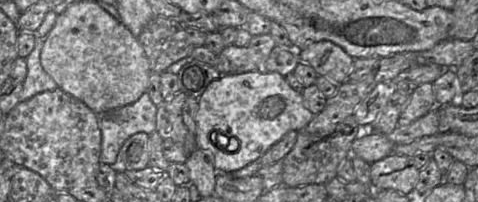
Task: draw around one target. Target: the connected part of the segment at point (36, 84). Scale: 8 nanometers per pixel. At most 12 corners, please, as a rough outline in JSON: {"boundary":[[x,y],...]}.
{"boundary":[[36,36],[26,58],[27,76],[19,102],[58,88],[44,71],[40,54],[44,39]]}

